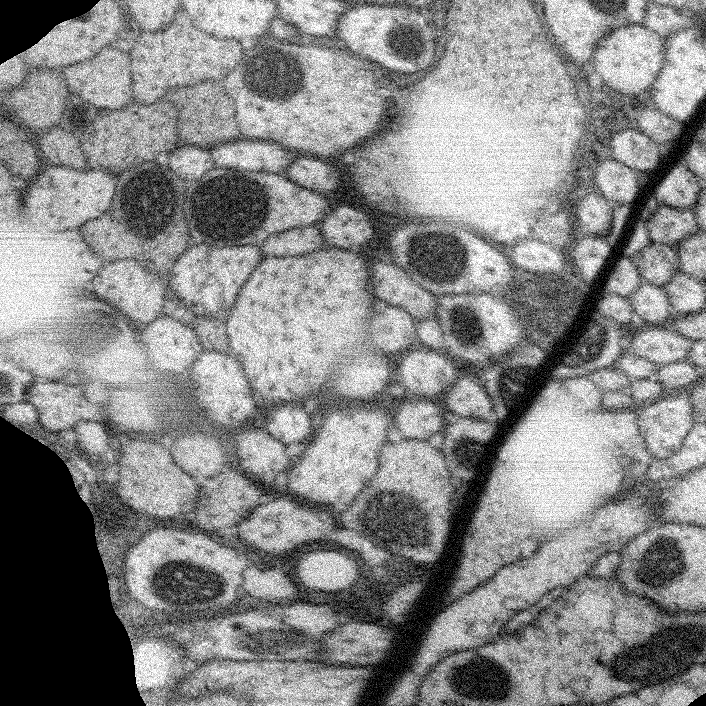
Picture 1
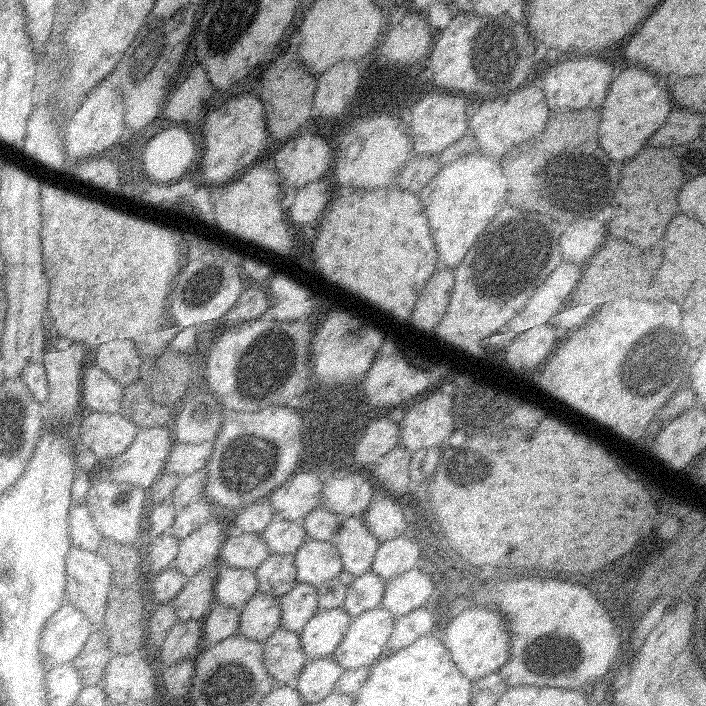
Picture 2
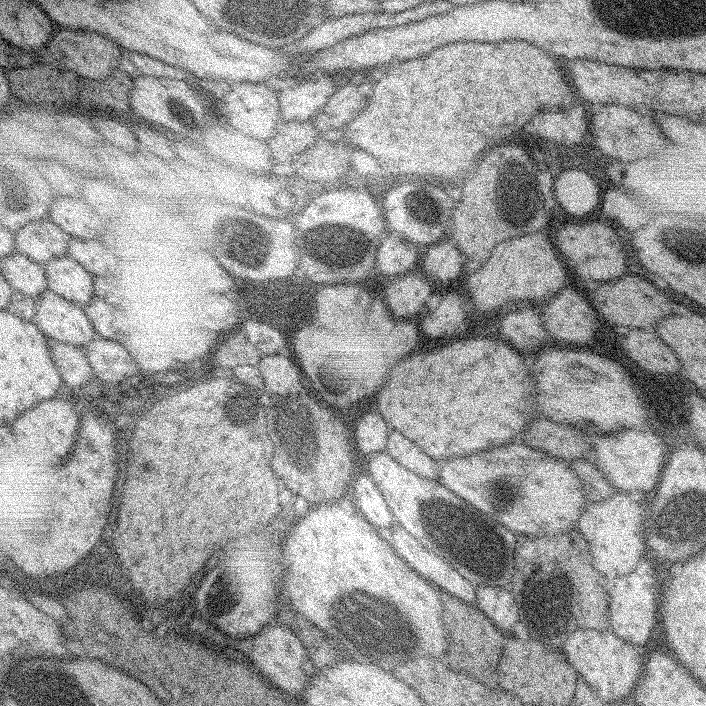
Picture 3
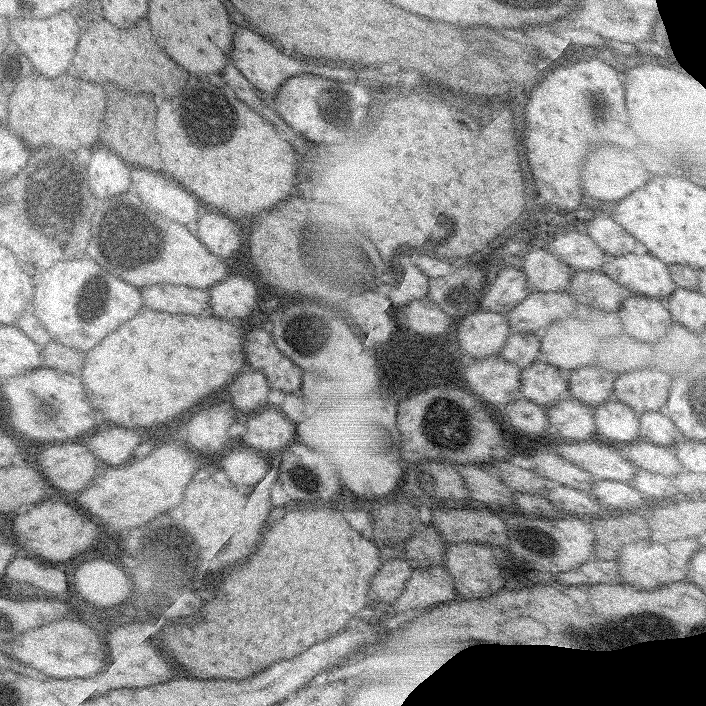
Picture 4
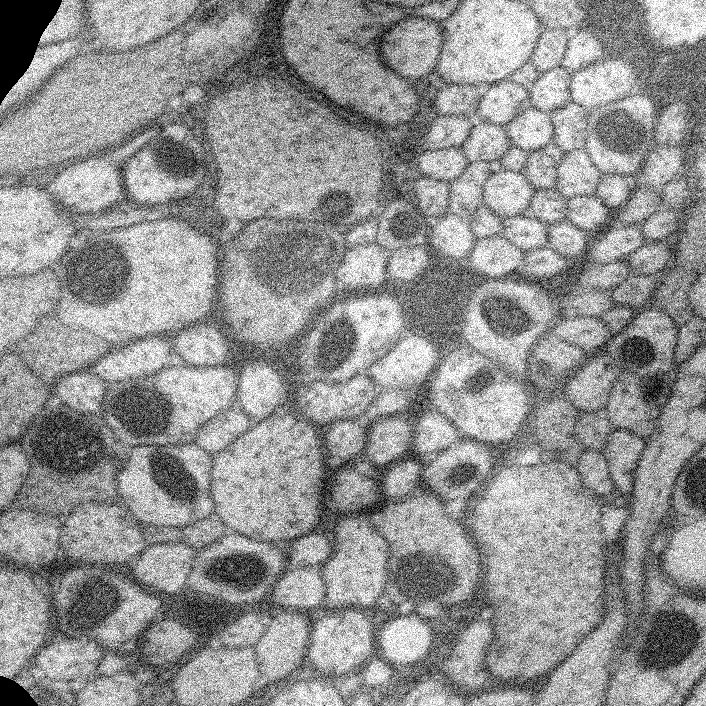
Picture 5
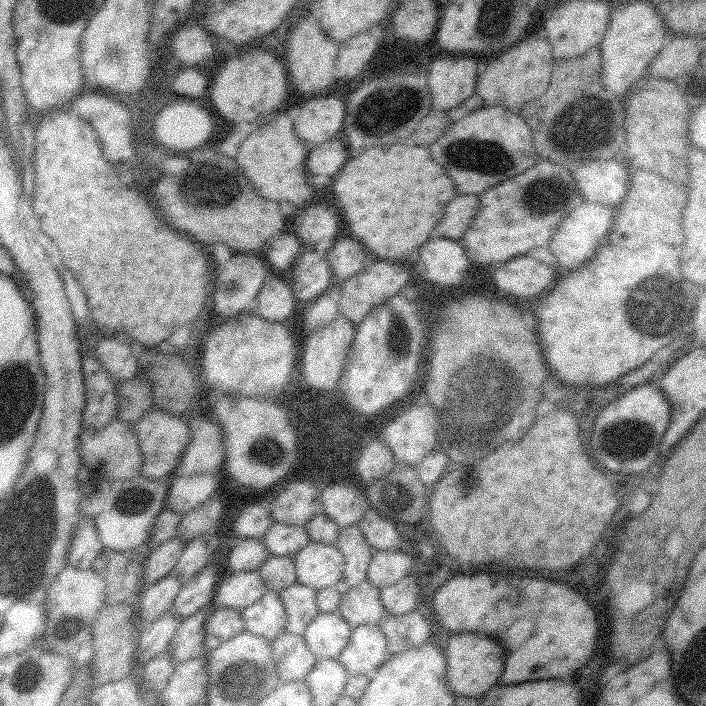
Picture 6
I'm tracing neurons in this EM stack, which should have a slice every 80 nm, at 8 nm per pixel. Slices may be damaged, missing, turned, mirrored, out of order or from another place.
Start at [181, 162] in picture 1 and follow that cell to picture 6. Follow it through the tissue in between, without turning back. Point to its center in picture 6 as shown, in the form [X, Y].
[602, 183]

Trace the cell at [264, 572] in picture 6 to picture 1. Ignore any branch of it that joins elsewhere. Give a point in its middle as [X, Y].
[656, 263]

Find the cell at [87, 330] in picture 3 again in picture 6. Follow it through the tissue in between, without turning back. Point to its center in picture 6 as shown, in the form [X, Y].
[368, 648]

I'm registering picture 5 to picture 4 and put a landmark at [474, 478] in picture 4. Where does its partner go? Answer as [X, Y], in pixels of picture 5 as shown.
[567, 337]

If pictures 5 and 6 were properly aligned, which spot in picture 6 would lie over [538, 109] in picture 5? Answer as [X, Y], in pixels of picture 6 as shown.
[335, 657]

